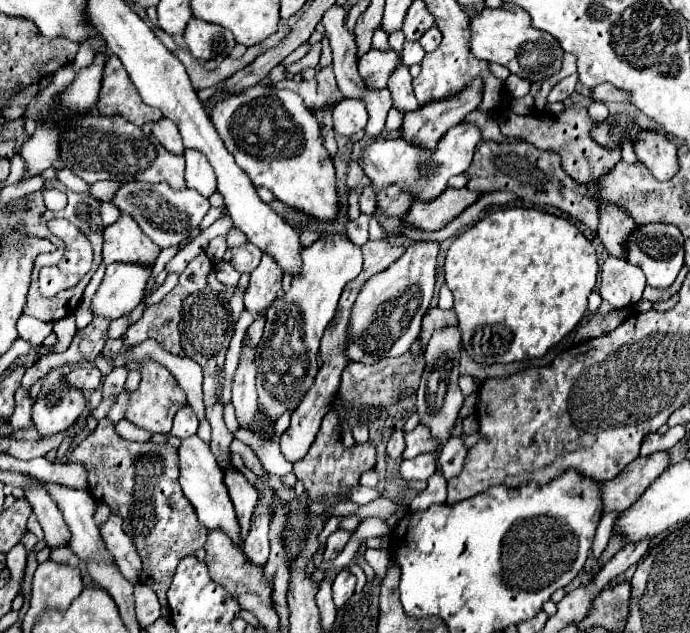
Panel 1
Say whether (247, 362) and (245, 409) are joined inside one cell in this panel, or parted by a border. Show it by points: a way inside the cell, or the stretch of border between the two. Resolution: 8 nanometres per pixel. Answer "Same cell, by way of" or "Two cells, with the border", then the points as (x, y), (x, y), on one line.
Same cell, by way of (249, 386)

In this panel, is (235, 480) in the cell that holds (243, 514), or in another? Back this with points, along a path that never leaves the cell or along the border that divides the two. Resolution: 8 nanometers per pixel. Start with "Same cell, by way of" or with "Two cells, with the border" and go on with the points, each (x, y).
Same cell, by way of (245, 496)

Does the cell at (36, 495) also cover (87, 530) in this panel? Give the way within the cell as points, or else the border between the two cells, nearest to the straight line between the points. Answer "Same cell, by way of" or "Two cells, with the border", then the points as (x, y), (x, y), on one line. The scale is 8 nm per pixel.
Two cells, with the border (42, 484), (47, 489), (52, 500), (56, 501), (57, 507), (63, 514), (63, 519), (66, 521), (71, 532), (68, 545)

